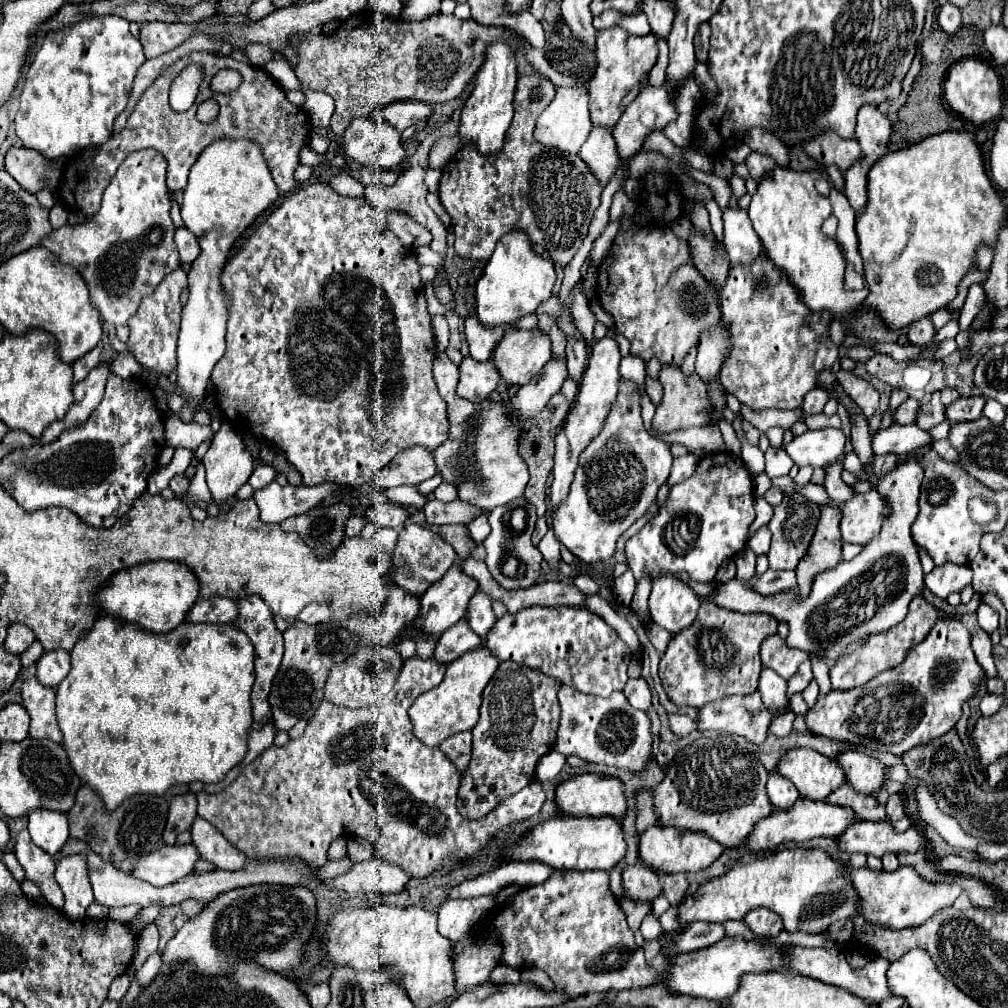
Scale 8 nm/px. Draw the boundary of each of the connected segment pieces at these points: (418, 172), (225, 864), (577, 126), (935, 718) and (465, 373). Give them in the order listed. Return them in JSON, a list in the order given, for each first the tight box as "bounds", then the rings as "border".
[{"bounds":[365,167,447,253],"border":[[[411,167],[403,173],[399,173],[399,179],[393,187],[385,187],[385,185],[369,185],[365,187],[365,197],[369,199],[369,203],[377,209],[395,209],[395,211],[403,211],[407,213],[409,217],[413,217],[417,223],[421,223],[423,227],[427,227],[433,235],[431,247],[433,251],[439,251],[439,253],[445,253],[447,251],[447,229],[445,225],[441,223],[441,219],[429,209],[427,201],[425,201],[425,195],[427,195],[427,185],[423,183],[423,177],[425,177],[425,169],[423,167]]]},{"bounds":[191,817,247,871],"border":[[[201,817],[193,821],[191,839],[195,849],[199,851],[199,857],[203,861],[213,863],[217,869],[239,871],[247,861],[247,857],[241,851],[235,851],[235,847],[231,847],[223,839],[223,835],[219,835],[219,831],[215,831],[215,827],[211,827],[211,823],[207,823]]]},{"bounds":[535,87,591,153],"border":[[[559,87],[555,99],[551,105],[543,111],[539,117],[537,129],[535,129],[535,139],[539,139],[543,145],[557,147],[567,153],[579,153],[581,145],[587,141],[589,131],[591,131],[591,117],[589,117],[589,91],[585,87]]]},{"bounds":[805,617,985,755],"border":[[[945,617],[931,627],[931,631],[921,643],[915,643],[907,651],[903,663],[899,663],[889,671],[879,673],[861,689],[849,689],[849,691],[833,689],[829,695],[819,697],[817,703],[807,711],[805,721],[815,735],[837,739],[837,741],[849,741],[853,745],[861,743],[867,749],[879,749],[879,751],[903,755],[905,751],[923,745],[931,739],[937,739],[949,729],[953,729],[961,717],[961,705],[977,691],[977,683],[983,675],[985,673],[971,649],[969,631],[959,619]]]},{"bounds":[457,357,499,403],"border":[[[471,357],[463,359],[459,365],[459,383],[457,383],[457,395],[463,399],[469,399],[471,403],[481,403],[497,389],[499,373],[491,361],[479,363]]]}]

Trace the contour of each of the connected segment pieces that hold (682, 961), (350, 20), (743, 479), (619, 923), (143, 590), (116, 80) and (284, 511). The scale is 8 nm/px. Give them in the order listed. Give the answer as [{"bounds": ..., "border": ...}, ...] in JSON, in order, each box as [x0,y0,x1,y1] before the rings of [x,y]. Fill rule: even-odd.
[{"bounds":[665,937,783,1001],"border":[[[735,937],[723,939],[723,943],[715,943],[705,949],[679,953],[667,959],[667,975],[665,975],[665,989],[673,995],[691,995],[691,997],[705,997],[709,1001],[723,1001],[727,995],[733,995],[739,987],[739,977],[747,971],[773,971],[783,969],[781,955],[777,947],[765,947],[753,941],[743,941]]]},{"bounds":[293,9,499,135],"border":[[[363,9],[341,21],[331,35],[303,37],[297,47],[299,61],[293,71],[305,87],[329,93],[335,99],[335,113],[329,127],[333,133],[343,135],[351,119],[365,117],[379,105],[389,105],[393,101],[423,101],[435,105],[459,97],[483,65],[485,49],[493,41],[493,35],[499,35],[499,31],[499,27],[485,27],[475,19],[461,21],[455,15],[443,13],[435,13],[423,21],[397,21],[397,17]]]},{"bounds":[627,453,755,581],"border":[[[731,453],[705,455],[689,479],[671,487],[669,497],[659,509],[659,513],[637,535],[633,535],[627,541],[627,565],[633,571],[635,579],[641,579],[649,573],[653,573],[655,577],[663,577],[675,575],[677,571],[687,571],[697,581],[713,581],[719,565],[743,549],[749,525],[755,519],[753,499],[753,477],[741,457],[735,457]]]},{"bounds":[453,871,657,995],"border":[[[553,871],[553,875],[535,885],[521,887],[513,901],[493,909],[479,925],[475,925],[461,941],[453,943],[453,955],[459,955],[471,945],[481,945],[487,939],[497,937],[503,953],[499,963],[513,967],[517,971],[537,967],[543,969],[555,987],[565,995],[585,995],[591,991],[621,991],[621,989],[639,989],[657,983],[657,973],[645,963],[643,949],[635,945],[633,931],[627,927],[625,911],[621,909],[617,897],[609,889],[607,871]]]},{"bounds":[99,561,199,633],"border":[[[151,561],[113,575],[99,591],[99,605],[103,615],[123,619],[125,623],[137,623],[149,633],[167,633],[185,621],[197,597],[199,581],[187,565],[177,561]]]},{"bounds":[15,17,145,159],"border":[[[89,17],[71,27],[51,31],[43,37],[21,91],[21,105],[15,115],[15,131],[27,149],[39,151],[45,159],[73,155],[89,145],[105,143],[113,133],[113,121],[127,105],[127,91],[133,87],[137,67],[145,61],[139,39],[131,37],[129,21],[121,17]]]},{"bounds":[253,481,337,523],"border":[[[273,481],[269,487],[257,489],[253,493],[253,499],[261,511],[261,521],[265,523],[281,523],[283,519],[307,513],[317,503],[331,497],[337,485],[285,485],[281,487],[277,481]]]}]

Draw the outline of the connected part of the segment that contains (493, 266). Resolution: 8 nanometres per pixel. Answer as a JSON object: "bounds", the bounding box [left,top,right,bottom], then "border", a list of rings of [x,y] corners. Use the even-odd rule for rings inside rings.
{"bounds":[475,231,555,327],"border":[[[521,231],[505,235],[477,283],[475,313],[479,313],[479,323],[483,327],[511,325],[519,317],[535,313],[537,307],[551,297],[555,279],[555,265],[551,263],[551,259],[545,259],[531,249],[527,235],[523,235]]]}

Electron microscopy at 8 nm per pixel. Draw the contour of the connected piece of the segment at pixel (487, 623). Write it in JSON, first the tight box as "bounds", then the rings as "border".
{"bounds":[465,591,497,639],"border":[[[477,591],[477,593],[471,597],[469,607],[467,607],[467,613],[465,613],[465,619],[467,619],[469,627],[471,627],[481,639],[485,639],[487,631],[493,627],[493,623],[497,621],[497,617],[493,617],[491,599],[489,599],[483,591]]]}

